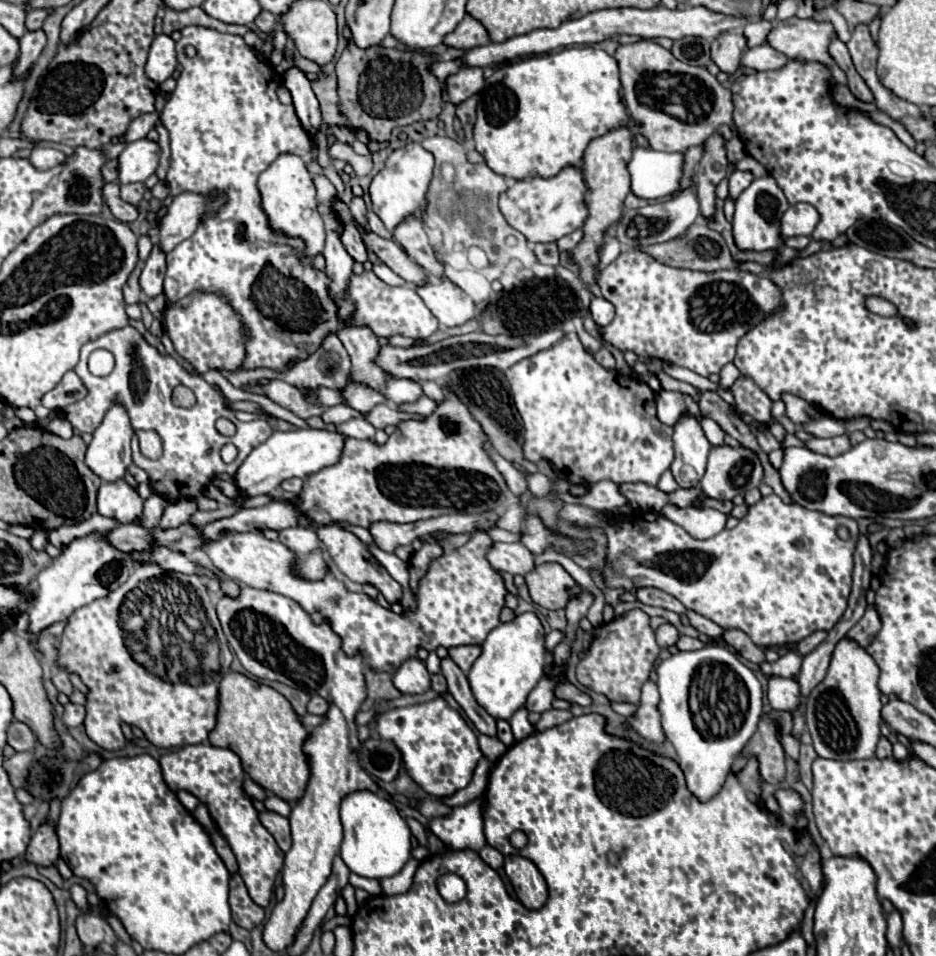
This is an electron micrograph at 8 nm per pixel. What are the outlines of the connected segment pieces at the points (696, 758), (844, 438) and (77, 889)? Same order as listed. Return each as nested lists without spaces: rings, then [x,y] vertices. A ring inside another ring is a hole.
[[[717,644],[673,654],[659,662],[657,676],[663,730],[677,750],[689,792],[699,802],[707,802],[719,794],[733,760],[757,730],[763,714],[763,686],[751,668]]]
[[[841,434],[835,438],[811,438],[805,442],[805,448],[817,452],[817,454],[825,454],[825,456],[839,456],[843,452],[847,452],[851,448],[849,444],[849,436]]]
[[[81,884],[71,886],[71,896],[73,896],[73,902],[75,902],[79,908],[89,910],[89,904],[87,904],[87,890],[85,890]]]

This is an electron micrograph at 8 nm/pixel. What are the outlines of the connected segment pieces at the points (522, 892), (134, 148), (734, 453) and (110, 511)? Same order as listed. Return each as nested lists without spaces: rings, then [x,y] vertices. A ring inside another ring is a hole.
[[[523,856],[505,858],[505,874],[517,894],[517,900],[529,908],[537,910],[547,902],[547,884],[537,866]]]
[[[147,138],[129,142],[119,154],[119,184],[145,182],[159,166],[159,144]]]
[[[727,444],[713,446],[707,460],[707,470],[701,478],[701,490],[717,500],[733,500],[737,494],[745,494],[751,488],[757,488],[763,482],[763,464],[759,456],[743,446],[731,448]]]
[[[103,482],[97,496],[97,512],[101,516],[113,518],[117,524],[133,524],[141,516],[143,500],[139,494],[125,482]]]

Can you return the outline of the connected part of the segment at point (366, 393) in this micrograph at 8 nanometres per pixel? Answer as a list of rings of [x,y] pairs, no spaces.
[[[349,380],[349,384],[347,384],[347,388],[341,392],[341,396],[347,398],[347,404],[349,404],[351,408],[355,408],[357,412],[361,412],[363,416],[367,416],[367,414],[373,410],[373,406],[385,402],[385,398],[383,398],[379,392],[367,388],[367,386],[355,384],[355,382],[351,382],[351,380]]]

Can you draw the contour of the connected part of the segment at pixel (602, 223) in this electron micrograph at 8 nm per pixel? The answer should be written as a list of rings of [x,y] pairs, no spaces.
[[[621,126],[617,130],[609,130],[607,134],[603,134],[601,138],[593,138],[593,142],[589,142],[585,154],[583,154],[583,174],[585,174],[585,182],[589,186],[589,196],[587,196],[587,206],[589,206],[589,218],[583,226],[585,238],[577,244],[577,248],[571,252],[575,262],[581,266],[581,282],[585,284],[595,284],[597,282],[597,274],[595,274],[595,266],[599,264],[599,246],[603,244],[603,234],[611,224],[617,224],[621,220],[621,208],[623,208],[623,200],[629,194],[629,172],[627,172],[627,162],[631,158],[631,142],[633,142],[633,132],[629,130],[629,126]]]

